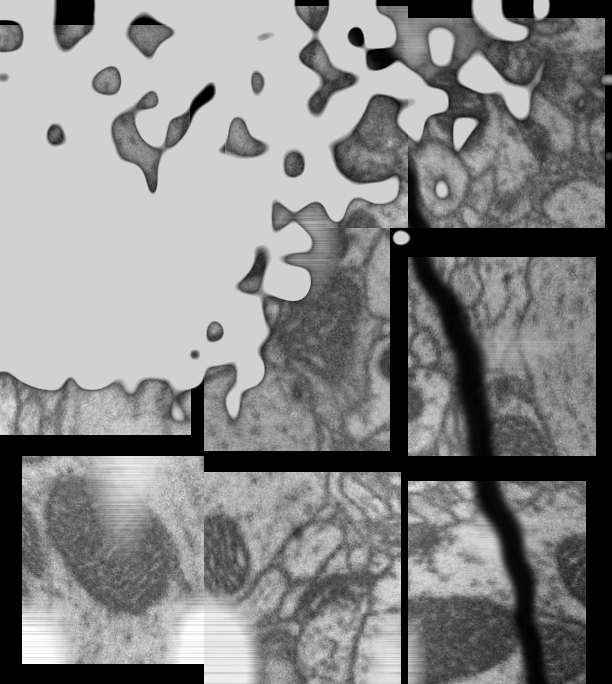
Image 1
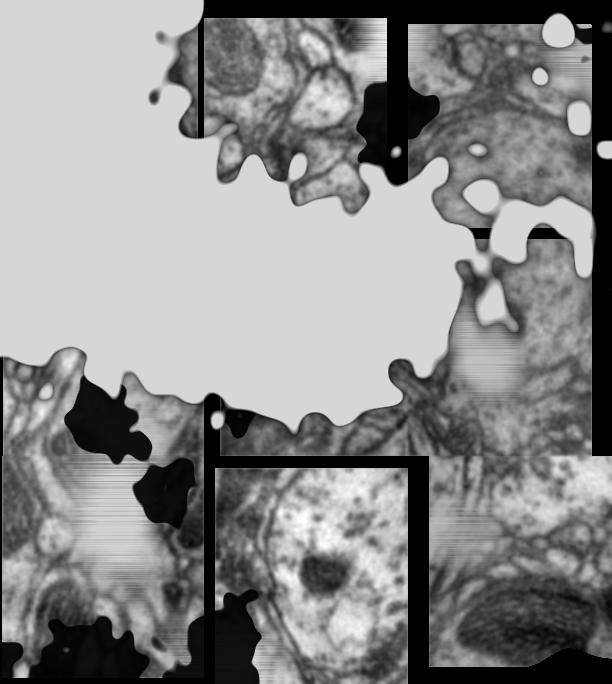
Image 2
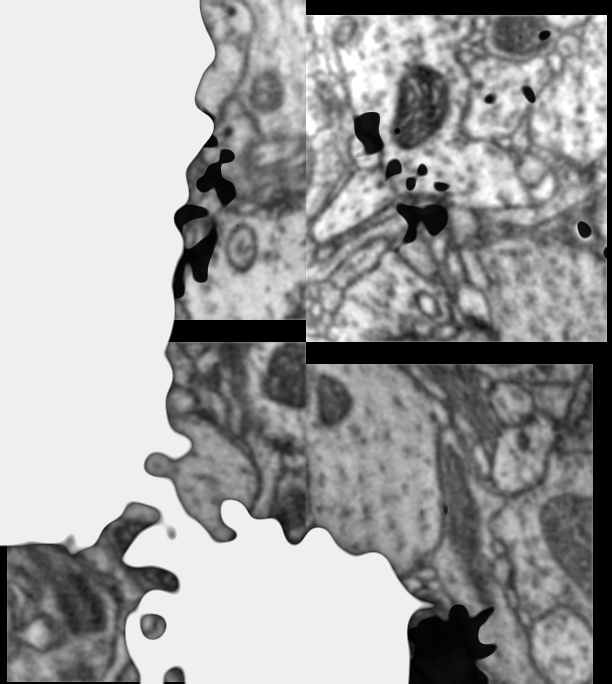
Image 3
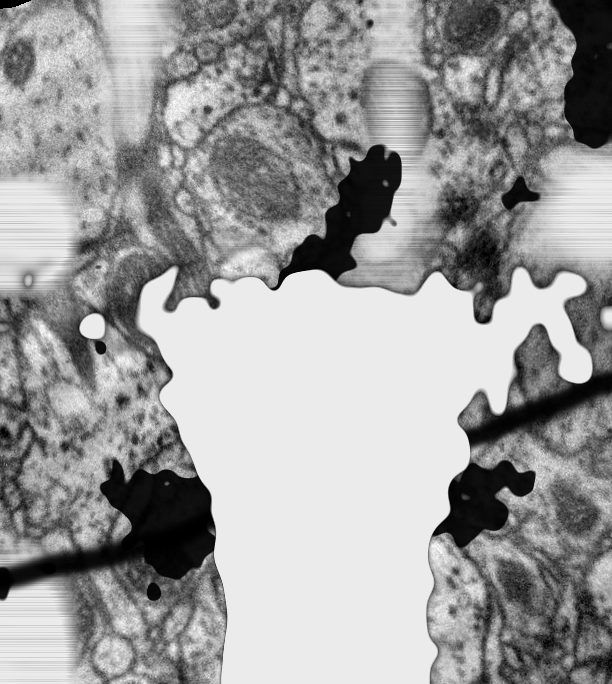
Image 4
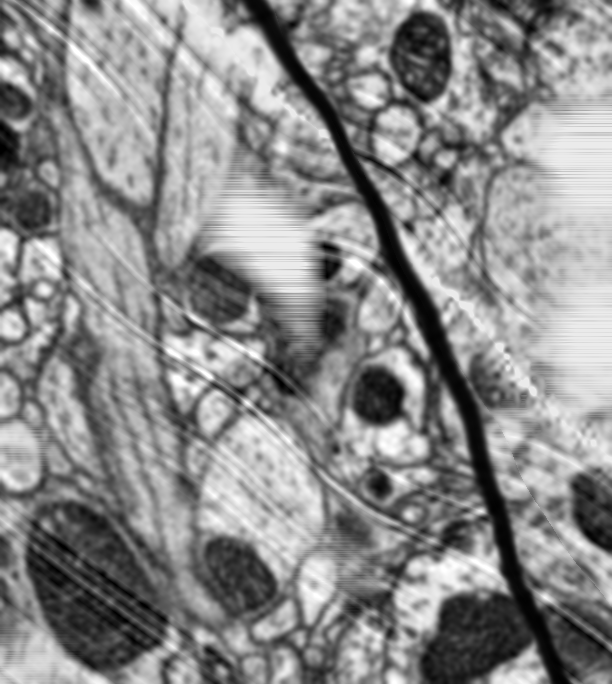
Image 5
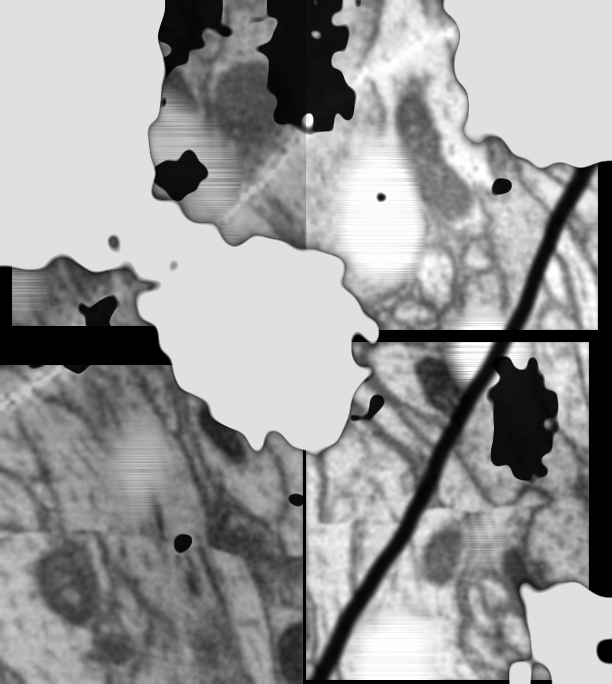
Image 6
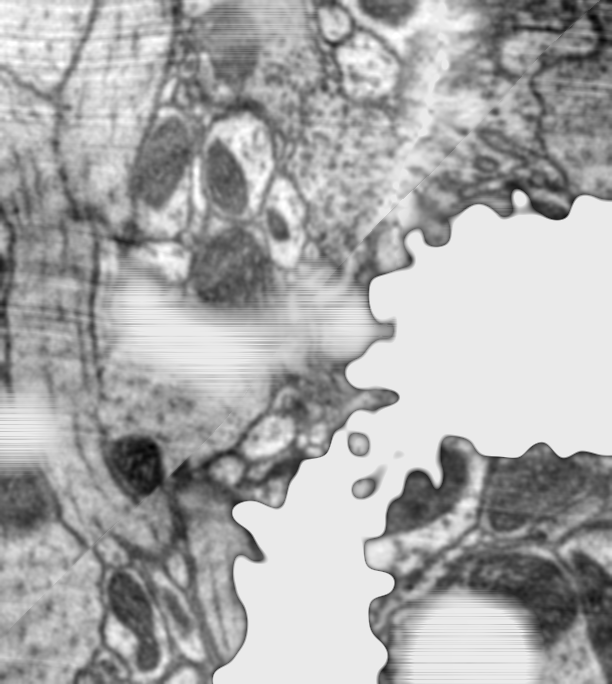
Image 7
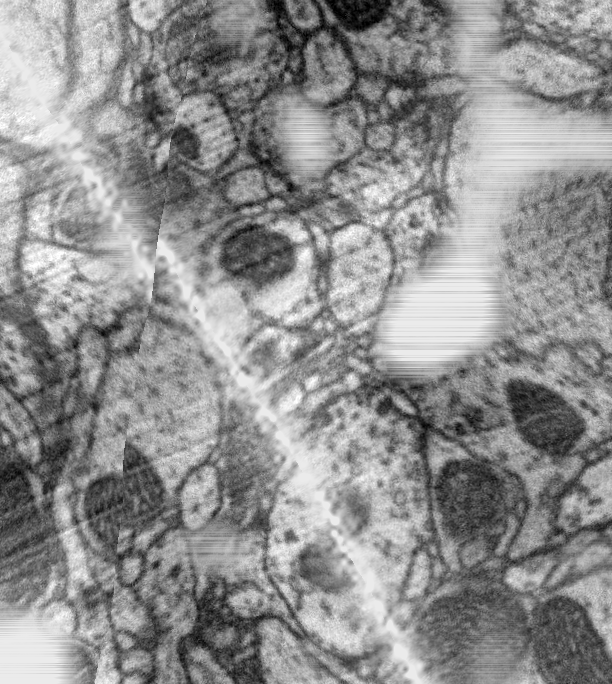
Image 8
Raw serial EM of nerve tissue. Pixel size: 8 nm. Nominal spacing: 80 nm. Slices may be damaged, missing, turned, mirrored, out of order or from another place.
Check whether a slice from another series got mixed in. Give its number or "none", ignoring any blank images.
6

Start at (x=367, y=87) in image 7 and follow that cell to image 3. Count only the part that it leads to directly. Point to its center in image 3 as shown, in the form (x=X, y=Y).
(x=366, y=193)

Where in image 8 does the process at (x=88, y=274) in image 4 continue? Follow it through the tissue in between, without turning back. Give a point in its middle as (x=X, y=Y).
(x=40, y=207)

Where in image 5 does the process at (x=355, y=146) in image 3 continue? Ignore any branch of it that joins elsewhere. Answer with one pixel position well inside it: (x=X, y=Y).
(x=371, y=90)

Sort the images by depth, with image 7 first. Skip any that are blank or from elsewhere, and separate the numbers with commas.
7, 1, 5, 8, 4, 2, 3

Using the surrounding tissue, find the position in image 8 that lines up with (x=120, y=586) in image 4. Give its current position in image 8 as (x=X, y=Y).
(x=77, y=545)

